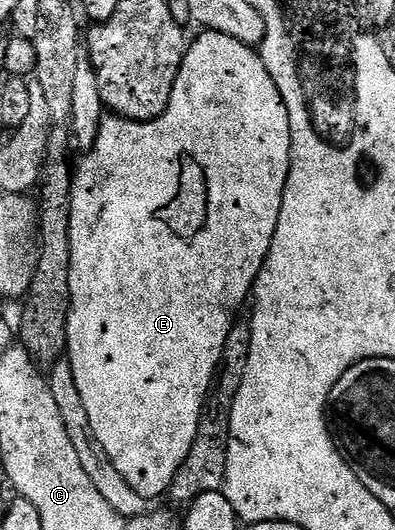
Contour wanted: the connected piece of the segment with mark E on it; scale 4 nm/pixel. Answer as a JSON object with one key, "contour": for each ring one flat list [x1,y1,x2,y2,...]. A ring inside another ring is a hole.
{"contour":[[205,31,201,33,201,36,194,43,192,40,188,44,185,60,179,69,179,77,175,81,175,89,171,93,169,108,158,119,146,119,144,121,122,119,121,116,112,113,106,114,105,118,101,120,101,128,95,137,95,145,89,151,84,152,80,156,81,160,75,163,75,170,72,172,73,184,71,185,71,277,69,278,67,358,69,364,73,366,75,386,79,388,79,393,83,396,83,406,87,408,87,418,91,421,91,429,95,433,99,445,103,445,107,457,111,457,111,465,115,465,115,469,119,469,119,473,123,473,123,477,127,480,127,485,131,485,131,489,135,489,135,493,139,493,139,497,143,497,147,501,153,501,153,499,159,498,160,495,164,496,168,492,179,465,183,465,183,461,195,441,195,433,199,425,201,410,205,404,205,398,209,392,215,369,221,360,223,345,227,341,229,331,233,327,235,320,238,318,237,310,244,303,246,306,253,290,253,285,263,269,265,259,269,256,271,241,275,237,275,225,279,225,279,209,283,205,283,189,287,185,287,177,289,176,290,157,291,121,287,117,287,105,283,101,279,89,275,89,275,81,271,81,260,54,254,48,248,47,247,44,235,41,235,37,224,35,218,31]]}

